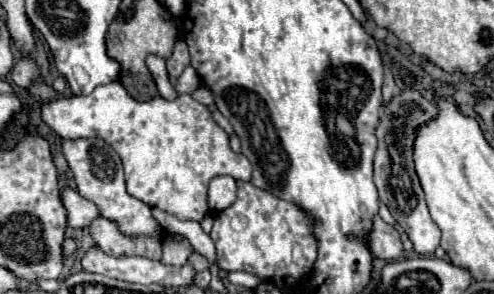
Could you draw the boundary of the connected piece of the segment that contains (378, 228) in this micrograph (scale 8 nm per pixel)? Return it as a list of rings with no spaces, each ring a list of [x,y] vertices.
[[[375,216],[373,220],[373,230],[367,236],[367,244],[371,252],[381,260],[391,262],[391,260],[403,258],[403,244],[401,244],[399,232],[393,226],[385,224],[379,216]]]

